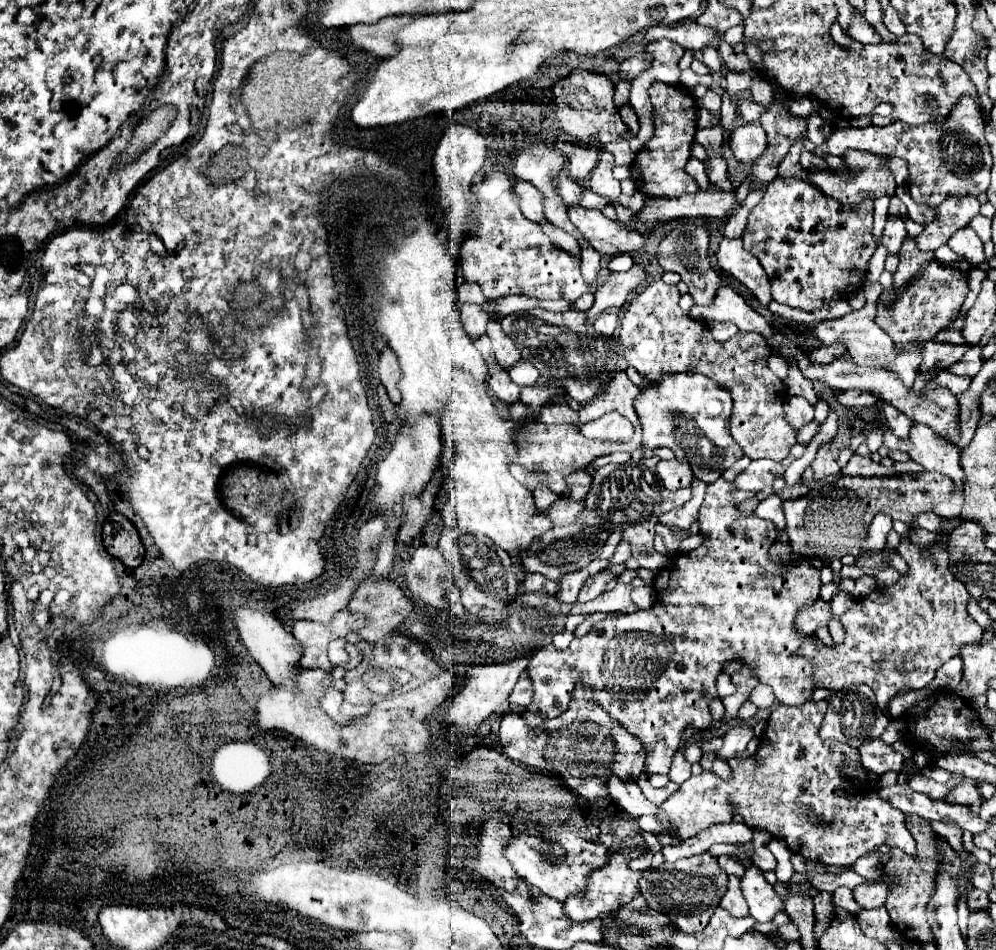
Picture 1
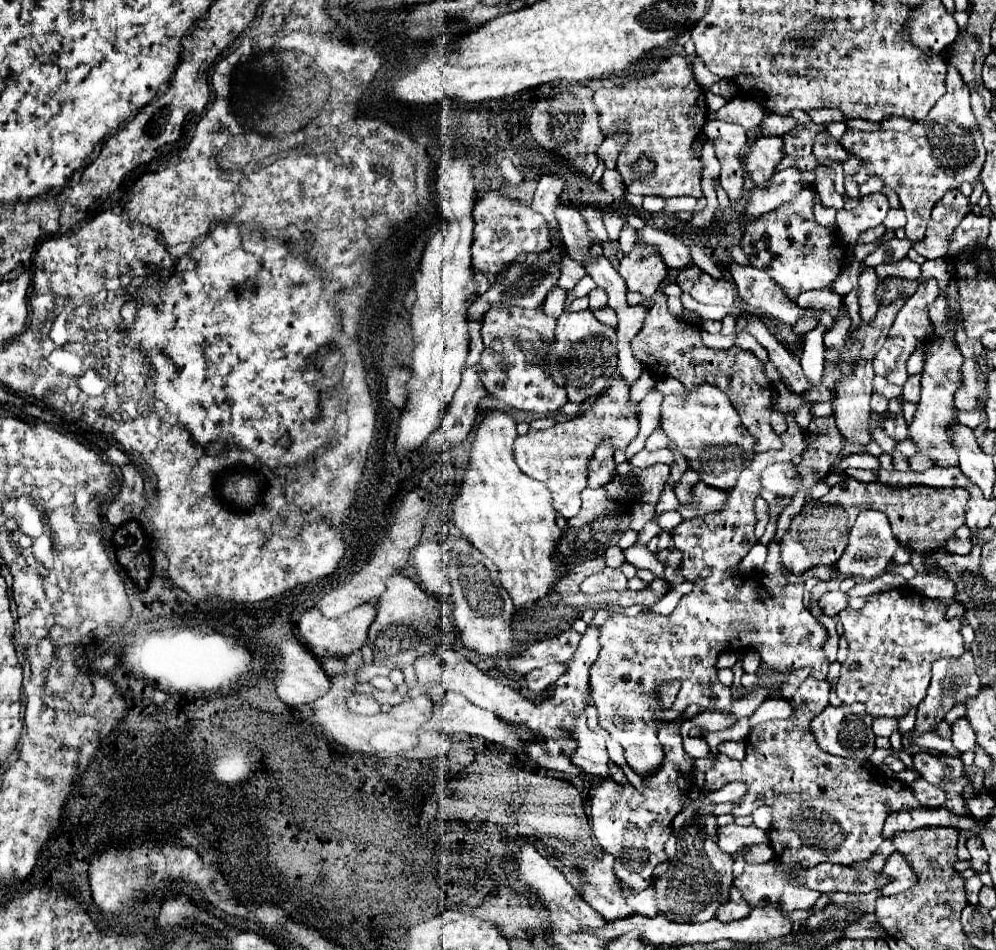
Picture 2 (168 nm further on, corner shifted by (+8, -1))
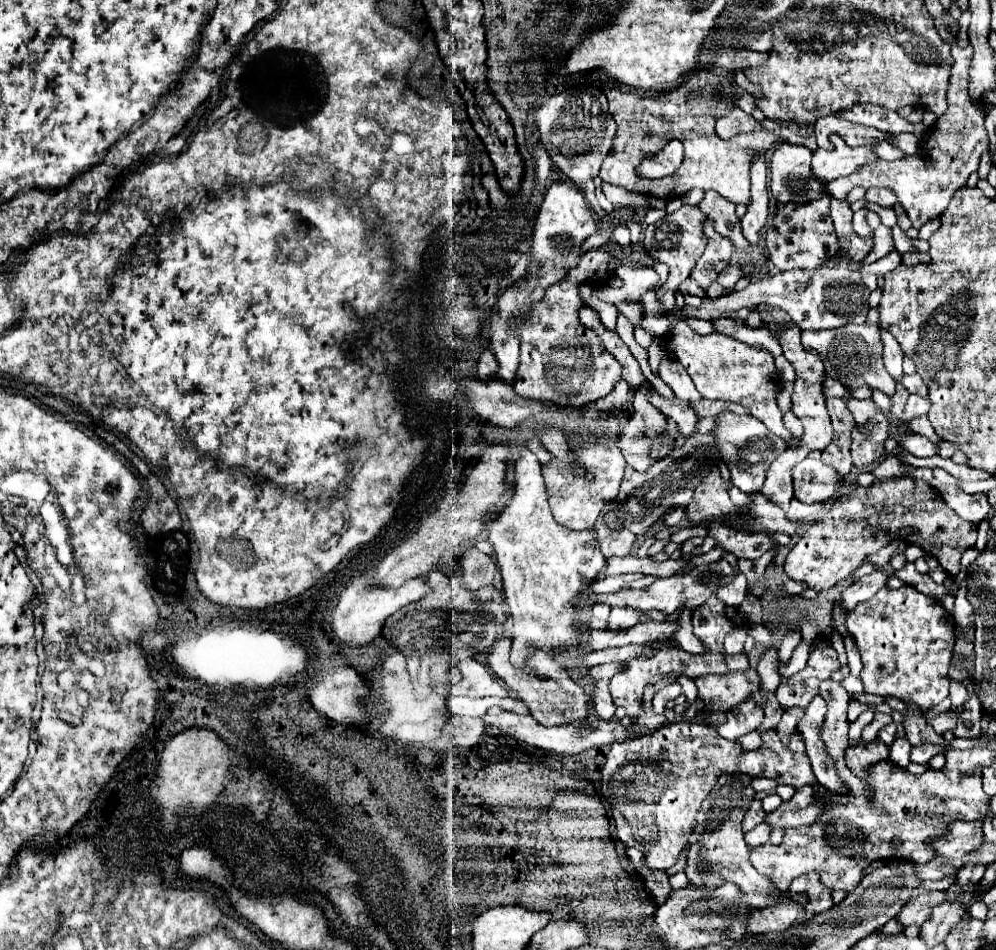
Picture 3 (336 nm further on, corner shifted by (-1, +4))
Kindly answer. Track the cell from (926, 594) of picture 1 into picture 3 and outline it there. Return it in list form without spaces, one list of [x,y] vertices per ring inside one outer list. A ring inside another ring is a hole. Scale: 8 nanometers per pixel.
[[[901,586],[897,590],[881,588],[873,600],[861,602],[847,614],[847,630],[855,636],[863,658],[861,682],[867,694],[895,696],[905,704],[915,704],[919,712],[927,712],[949,696],[949,680],[945,678],[953,652],[953,622],[949,612],[931,596],[921,594],[913,586]]]

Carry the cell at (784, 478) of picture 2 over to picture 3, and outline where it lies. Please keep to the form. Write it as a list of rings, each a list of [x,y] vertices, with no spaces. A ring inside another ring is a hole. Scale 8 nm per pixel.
[[[805,458],[793,468],[793,488],[797,500],[803,504],[825,502],[839,494],[839,488],[845,482],[853,482],[847,478],[839,478],[835,470],[821,460]]]

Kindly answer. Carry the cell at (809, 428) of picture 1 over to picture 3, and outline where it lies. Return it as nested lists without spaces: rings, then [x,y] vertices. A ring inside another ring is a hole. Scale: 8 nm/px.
[[[849,400],[847,402],[849,412],[855,416],[857,424],[865,424],[867,420],[871,420],[877,412],[881,412],[871,400]]]

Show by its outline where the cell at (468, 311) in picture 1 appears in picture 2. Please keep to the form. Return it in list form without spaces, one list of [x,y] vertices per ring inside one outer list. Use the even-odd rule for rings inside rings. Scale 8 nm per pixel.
[[[470,323],[470,355],[468,355],[468,361],[466,365],[476,365],[480,361],[480,353],[484,351],[484,345],[482,345],[482,337],[480,337],[480,327],[482,325],[476,325],[476,323]]]

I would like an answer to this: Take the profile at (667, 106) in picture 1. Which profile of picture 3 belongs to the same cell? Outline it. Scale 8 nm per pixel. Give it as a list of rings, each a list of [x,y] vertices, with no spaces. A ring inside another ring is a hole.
[[[745,48],[711,50],[705,66],[701,66],[679,88],[663,96],[639,96],[633,92],[611,90],[607,94],[607,100],[609,100],[609,114],[617,124],[617,132],[613,138],[613,148],[603,160],[603,166],[599,172],[601,180],[621,186],[625,190],[635,190],[663,200],[681,198],[689,190],[701,188],[701,190],[715,190],[733,204],[747,204],[751,156],[745,152],[745,148],[767,150],[775,142],[775,138],[769,132],[751,132],[751,134],[739,136],[737,140],[725,142],[715,132],[715,120],[725,114],[725,108],[733,104],[729,96],[731,90],[727,86],[729,76],[733,78],[735,70],[755,68],[763,60],[765,60],[763,52],[753,52]],[[671,138],[677,138],[685,146],[685,158],[679,170],[659,180],[637,178],[635,168],[641,162],[641,158],[661,152]]]

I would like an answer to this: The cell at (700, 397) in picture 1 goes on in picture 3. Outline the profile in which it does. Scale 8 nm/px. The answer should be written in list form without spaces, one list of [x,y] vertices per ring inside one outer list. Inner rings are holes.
[[[721,412],[717,416],[717,424],[715,424],[713,434],[715,434],[713,446],[717,448],[721,458],[727,462],[733,486],[737,486],[743,492],[761,490],[761,484],[765,480],[765,472],[769,470],[771,462],[785,450],[785,442],[779,436],[775,436],[773,432],[769,432],[765,428],[765,424],[759,422],[757,418],[753,418],[749,414],[739,416],[733,412]]]

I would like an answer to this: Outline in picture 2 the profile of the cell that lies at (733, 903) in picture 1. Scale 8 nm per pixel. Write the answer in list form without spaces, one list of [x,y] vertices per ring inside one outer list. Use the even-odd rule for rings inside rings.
[[[734,887],[732,889],[732,895],[730,895],[730,901],[728,905],[724,905],[720,911],[718,911],[718,919],[726,919],[726,921],[736,921],[736,919],[744,919],[750,915],[750,907],[748,903],[744,903],[744,897],[740,895],[740,891]]]

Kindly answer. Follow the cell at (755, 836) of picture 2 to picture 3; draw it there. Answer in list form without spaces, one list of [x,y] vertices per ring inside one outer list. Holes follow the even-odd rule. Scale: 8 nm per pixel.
[[[797,790],[789,802],[783,802],[777,810],[765,816],[765,824],[771,828],[793,828],[801,824],[811,824],[821,816],[823,806],[813,804],[813,790]]]

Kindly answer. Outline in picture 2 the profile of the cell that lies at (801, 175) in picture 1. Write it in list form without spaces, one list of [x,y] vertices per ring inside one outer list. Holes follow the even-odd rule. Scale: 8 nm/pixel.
[[[816,195],[816,205],[814,205],[814,213],[816,213],[816,219],[820,223],[824,223],[824,227],[832,227],[836,229],[836,209],[828,209],[828,207],[822,207],[820,205],[820,195]]]

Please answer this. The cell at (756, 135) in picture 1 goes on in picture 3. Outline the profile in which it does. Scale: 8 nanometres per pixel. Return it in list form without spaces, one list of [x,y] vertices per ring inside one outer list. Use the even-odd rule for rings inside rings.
[[[781,142],[775,146],[769,168],[771,168],[771,194],[775,196],[777,202],[781,202],[781,204],[785,204],[785,202],[813,202],[813,198],[821,198],[821,194],[825,192],[825,186],[811,176],[811,170],[809,170],[811,156],[813,156],[813,152],[801,144]]]

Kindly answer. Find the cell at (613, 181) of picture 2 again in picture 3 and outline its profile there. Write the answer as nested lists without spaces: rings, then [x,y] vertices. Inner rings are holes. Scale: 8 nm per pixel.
[[[669,140],[659,154],[641,160],[641,164],[637,166],[637,176],[649,180],[671,176],[681,166],[681,160],[683,160],[683,144],[679,140]]]

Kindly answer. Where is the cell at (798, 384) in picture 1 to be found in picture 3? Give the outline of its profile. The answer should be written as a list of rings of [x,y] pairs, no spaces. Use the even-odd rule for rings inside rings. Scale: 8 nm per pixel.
[[[825,374],[825,382],[823,382],[823,393],[826,398],[838,397],[841,400],[850,400],[850,393],[845,386],[838,380],[834,380],[831,376]]]

